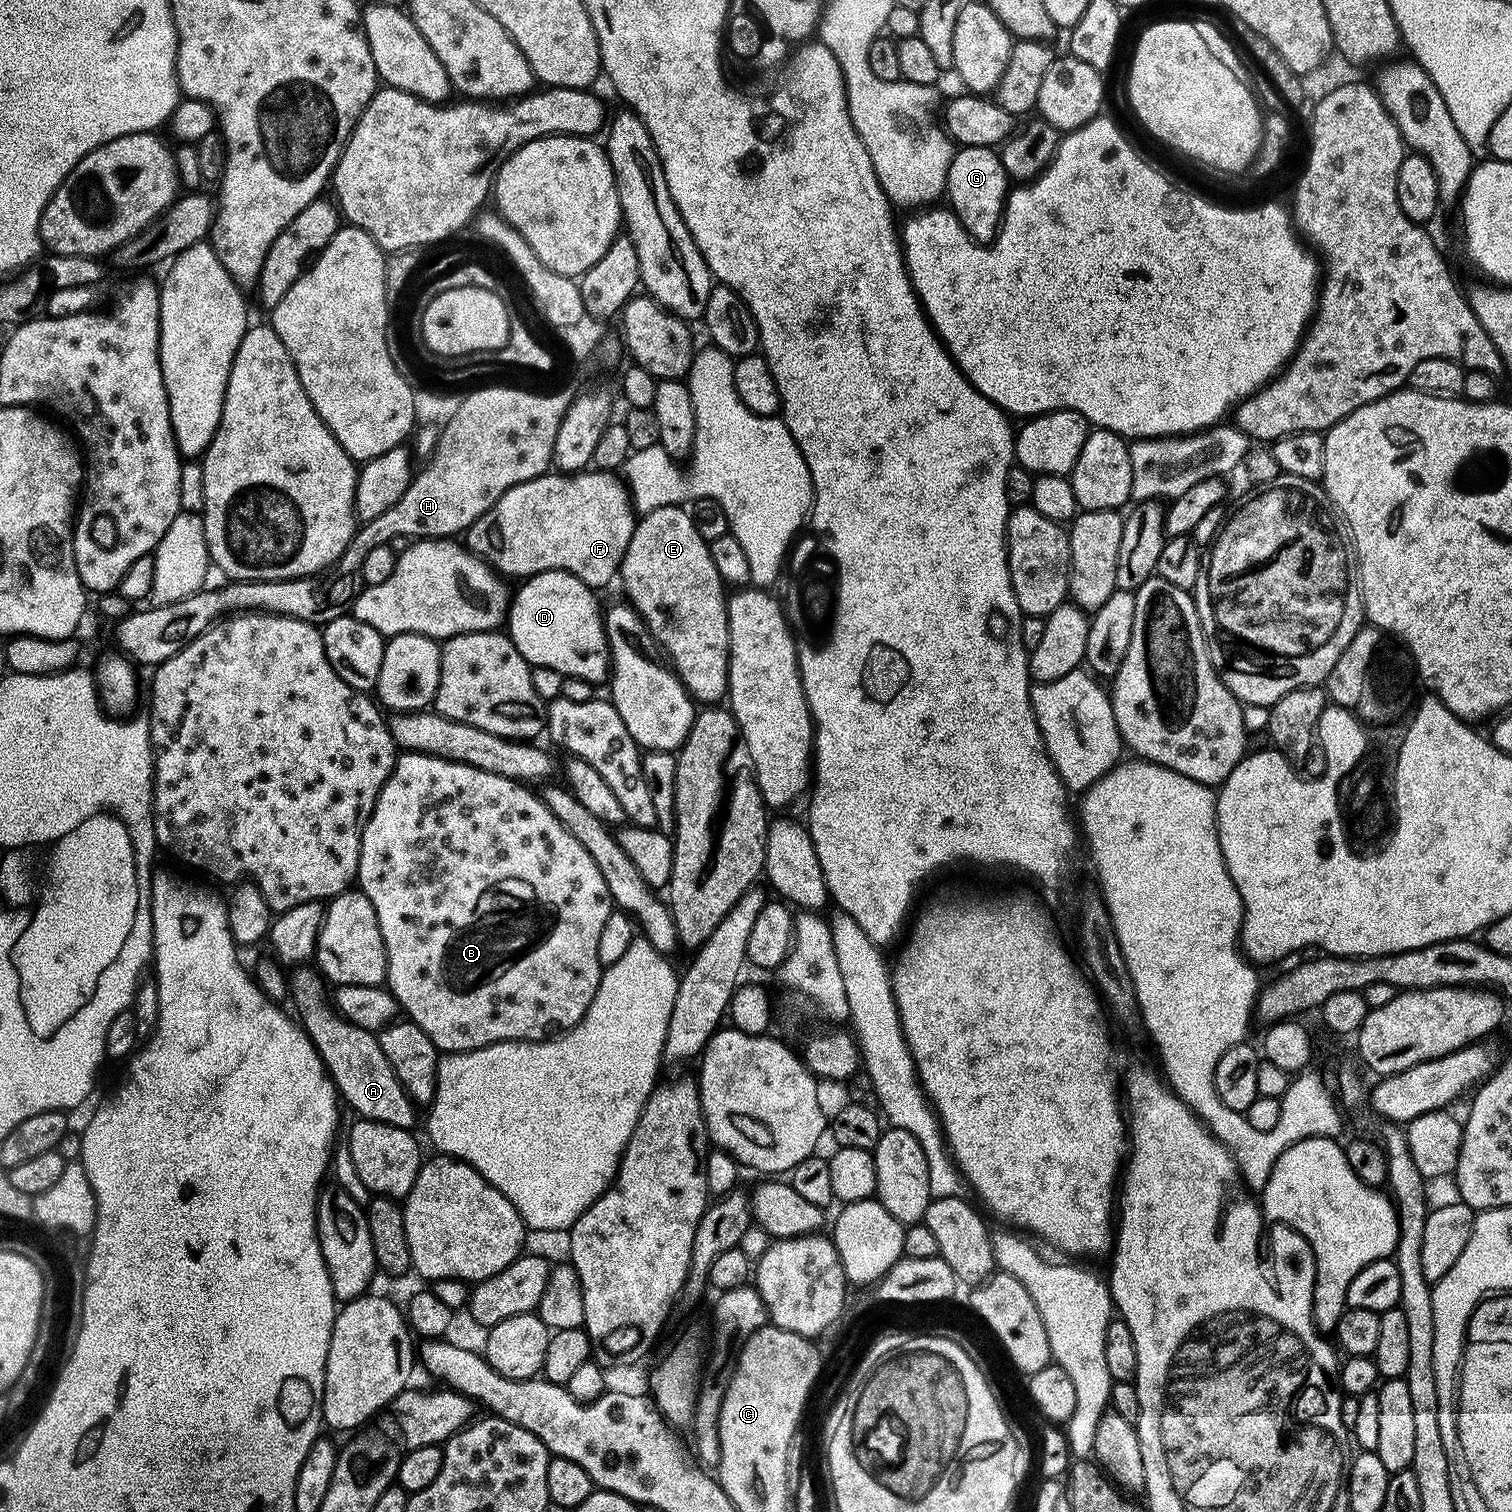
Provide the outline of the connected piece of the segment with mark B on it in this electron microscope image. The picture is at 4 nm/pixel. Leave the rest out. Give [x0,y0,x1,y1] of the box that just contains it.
[358,752,614,1054]

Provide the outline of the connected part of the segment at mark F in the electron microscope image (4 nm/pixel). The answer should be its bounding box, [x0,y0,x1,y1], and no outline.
[466,470,637,590]

